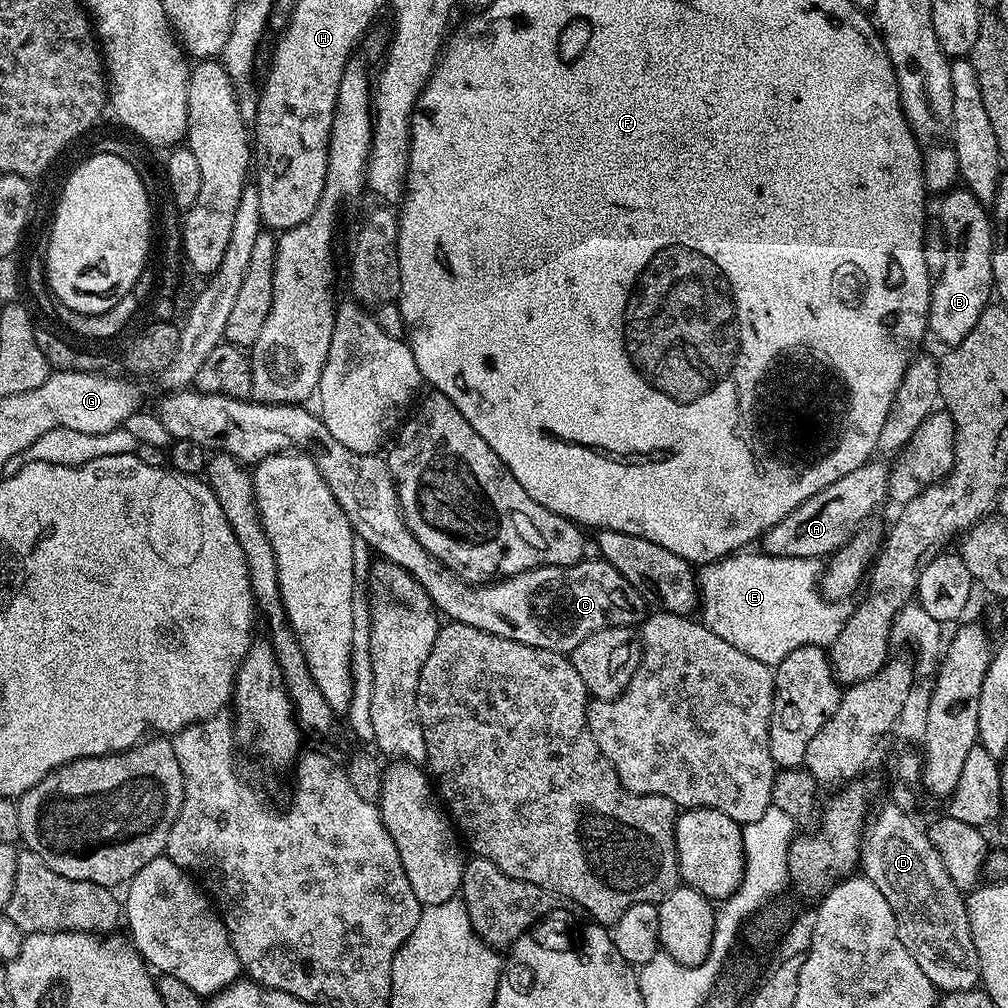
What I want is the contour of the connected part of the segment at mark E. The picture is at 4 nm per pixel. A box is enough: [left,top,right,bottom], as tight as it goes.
[698,550,850,666]

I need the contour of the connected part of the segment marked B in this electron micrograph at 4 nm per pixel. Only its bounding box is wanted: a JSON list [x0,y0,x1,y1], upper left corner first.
[928,186,994,346]

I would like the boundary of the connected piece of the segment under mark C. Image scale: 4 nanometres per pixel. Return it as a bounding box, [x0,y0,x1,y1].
[154,390,645,654]

